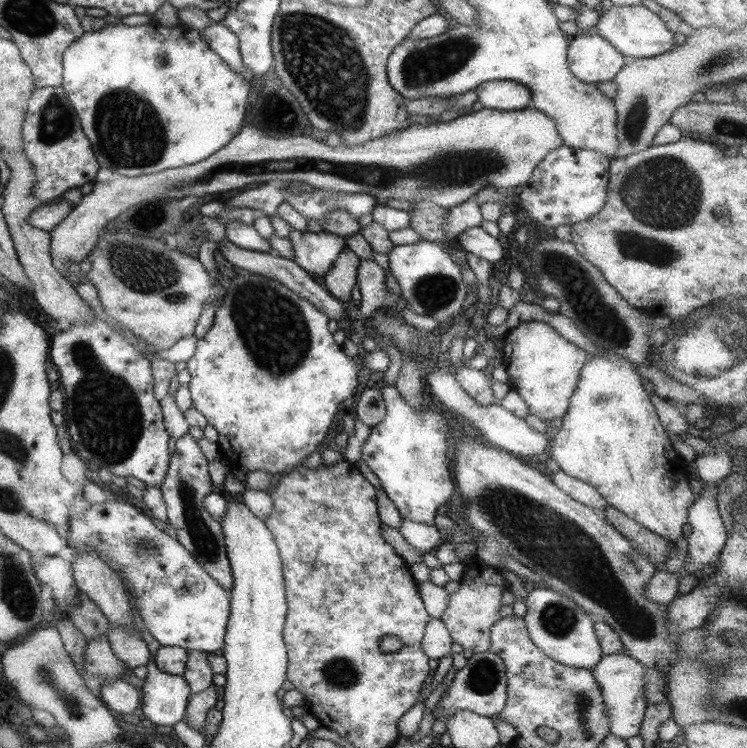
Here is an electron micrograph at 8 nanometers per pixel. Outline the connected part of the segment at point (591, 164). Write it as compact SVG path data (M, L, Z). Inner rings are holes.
M565 145L549 151L537 166L533 167L531 176L521 185L519 202L527 216L545 227L572 225L589 219L606 201L609 182L609 158L595 150L570 149Z

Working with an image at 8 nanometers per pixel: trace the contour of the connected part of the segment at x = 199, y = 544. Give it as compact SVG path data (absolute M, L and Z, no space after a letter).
M185 433L174 443L174 454L159 490L166 506L167 524L175 534L177 542L203 567L203 571L219 583L219 587L230 596L231 570L226 557L222 529L219 522L211 519L203 507L203 496L216 491L211 484L207 470L207 460L199 450L197 440Z

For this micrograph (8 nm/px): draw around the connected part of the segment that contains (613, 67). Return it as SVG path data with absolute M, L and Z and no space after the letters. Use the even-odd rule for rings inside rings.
M585 33L577 35L567 45L566 63L577 80L596 84L614 80L624 57L598 34Z

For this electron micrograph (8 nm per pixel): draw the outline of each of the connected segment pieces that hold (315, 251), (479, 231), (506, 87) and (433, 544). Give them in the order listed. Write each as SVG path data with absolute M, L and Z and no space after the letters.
M291 227L287 237L293 250L292 262L319 282L346 247L345 237L323 230L315 235Z
M480 226L467 228L456 239L466 252L493 264L502 258L502 248L493 236L489 236Z
M513 81L483 82L474 88L482 108L500 111L523 110L529 107L531 93L525 85Z
M402 519L398 532L403 536L405 542L419 554L432 552L439 547L439 532L435 524L423 524L423 522Z

